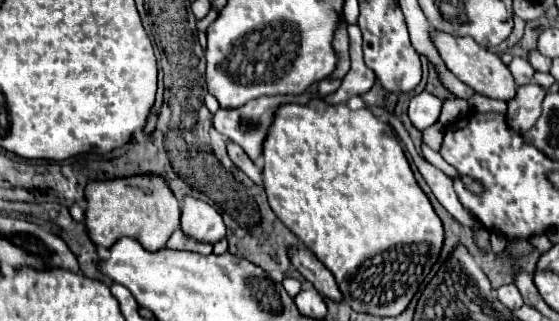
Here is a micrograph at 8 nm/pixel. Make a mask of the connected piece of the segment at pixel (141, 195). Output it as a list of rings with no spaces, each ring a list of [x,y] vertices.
[[[136,174],[114,180],[92,180],[84,188],[86,212],[84,224],[94,244],[110,248],[118,238],[130,236],[142,242],[146,250],[166,246],[170,234],[180,226],[180,204],[170,192],[168,182],[158,174]]]

